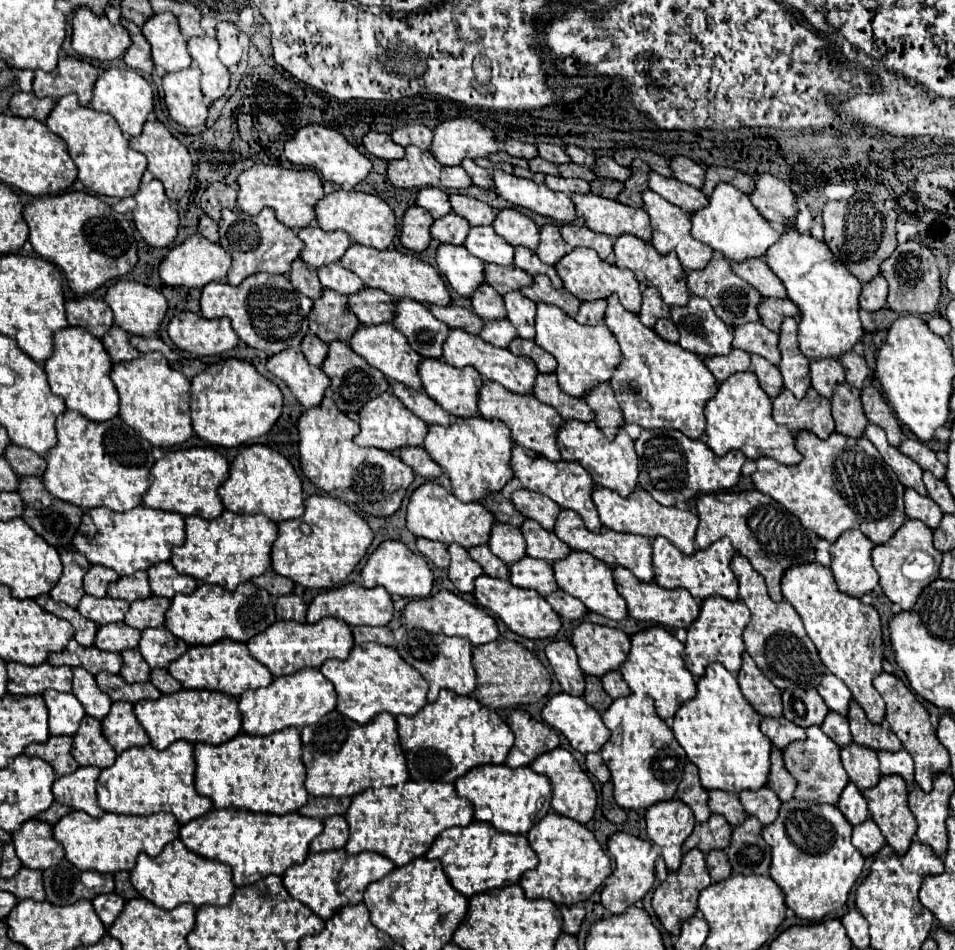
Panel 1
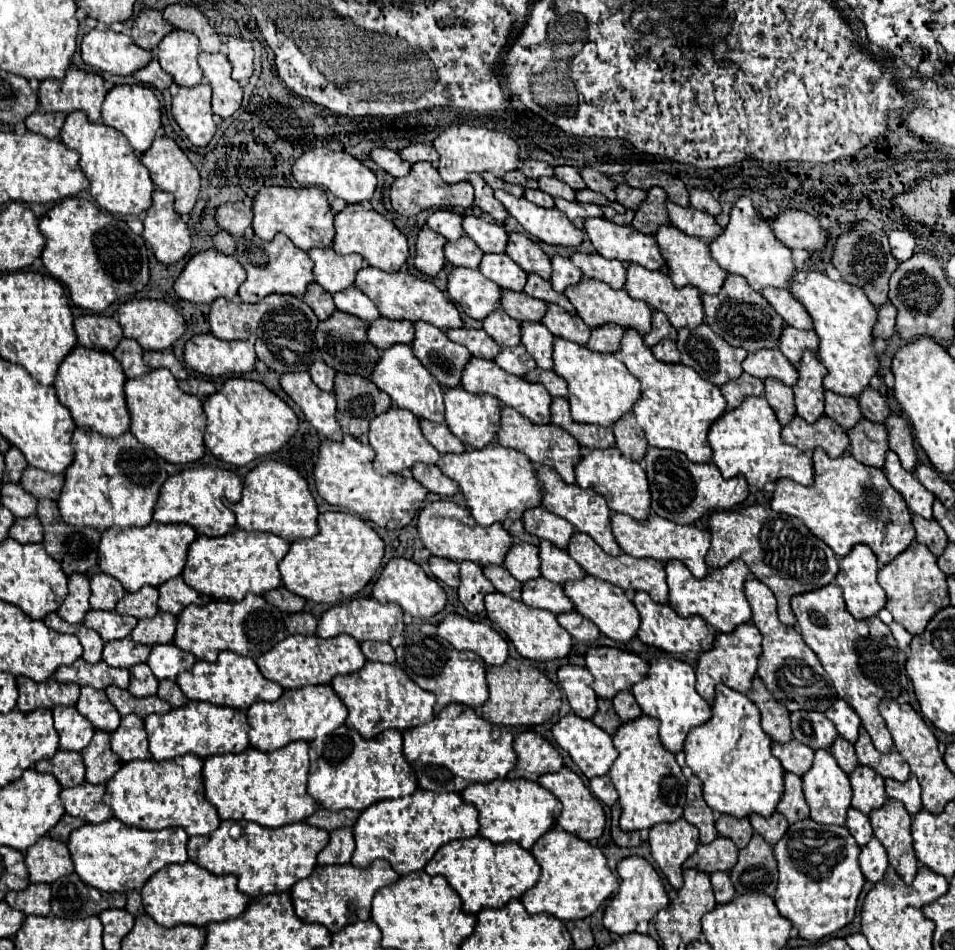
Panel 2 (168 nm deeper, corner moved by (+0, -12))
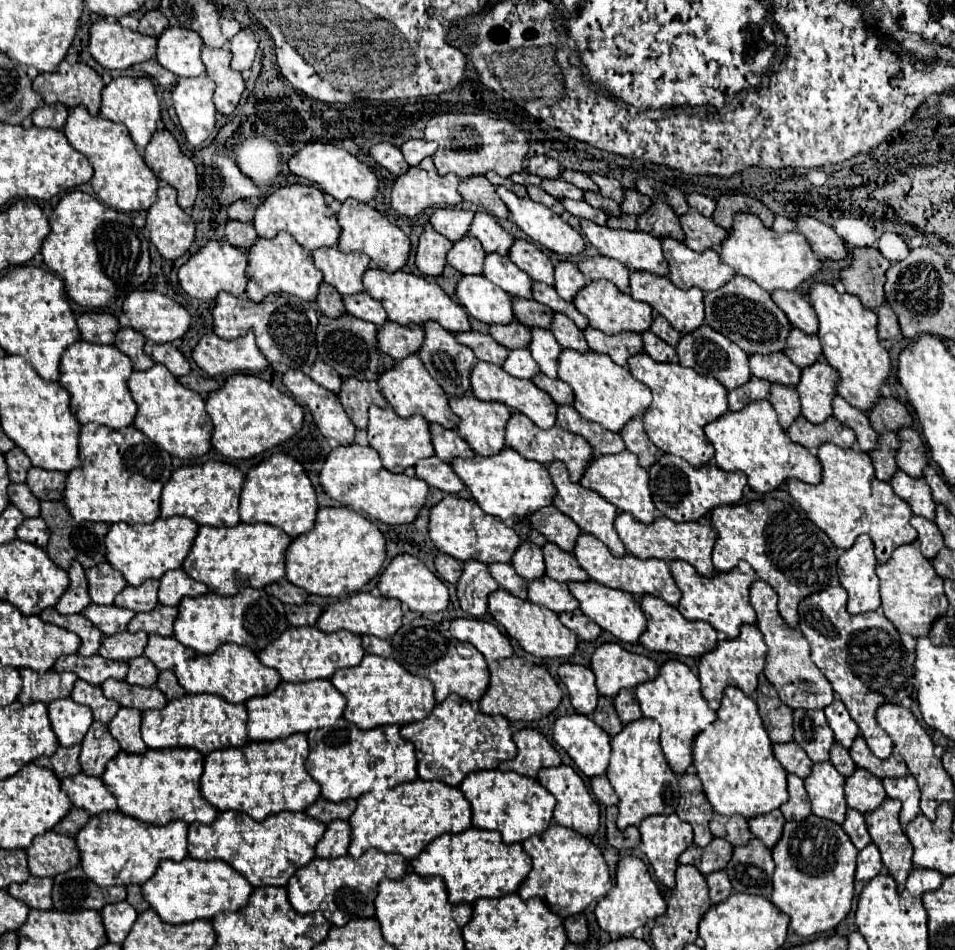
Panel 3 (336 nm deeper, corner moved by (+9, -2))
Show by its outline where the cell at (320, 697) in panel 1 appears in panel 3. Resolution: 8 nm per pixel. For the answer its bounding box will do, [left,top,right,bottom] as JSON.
[245,680,345,740]

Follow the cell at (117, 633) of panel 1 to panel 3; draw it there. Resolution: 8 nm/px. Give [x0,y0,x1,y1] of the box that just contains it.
[99,632,147,660]

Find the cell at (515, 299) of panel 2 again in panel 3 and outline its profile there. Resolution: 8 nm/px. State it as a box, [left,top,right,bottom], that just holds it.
[513,296,553,328]

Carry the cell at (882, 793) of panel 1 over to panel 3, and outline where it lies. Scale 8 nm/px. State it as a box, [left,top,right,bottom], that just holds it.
[865,798,913,886]

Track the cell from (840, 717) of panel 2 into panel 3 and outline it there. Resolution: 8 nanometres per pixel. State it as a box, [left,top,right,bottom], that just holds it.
[825,698,859,748]

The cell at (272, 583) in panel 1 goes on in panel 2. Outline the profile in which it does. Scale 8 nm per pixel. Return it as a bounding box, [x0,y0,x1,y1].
[264,586,306,612]

